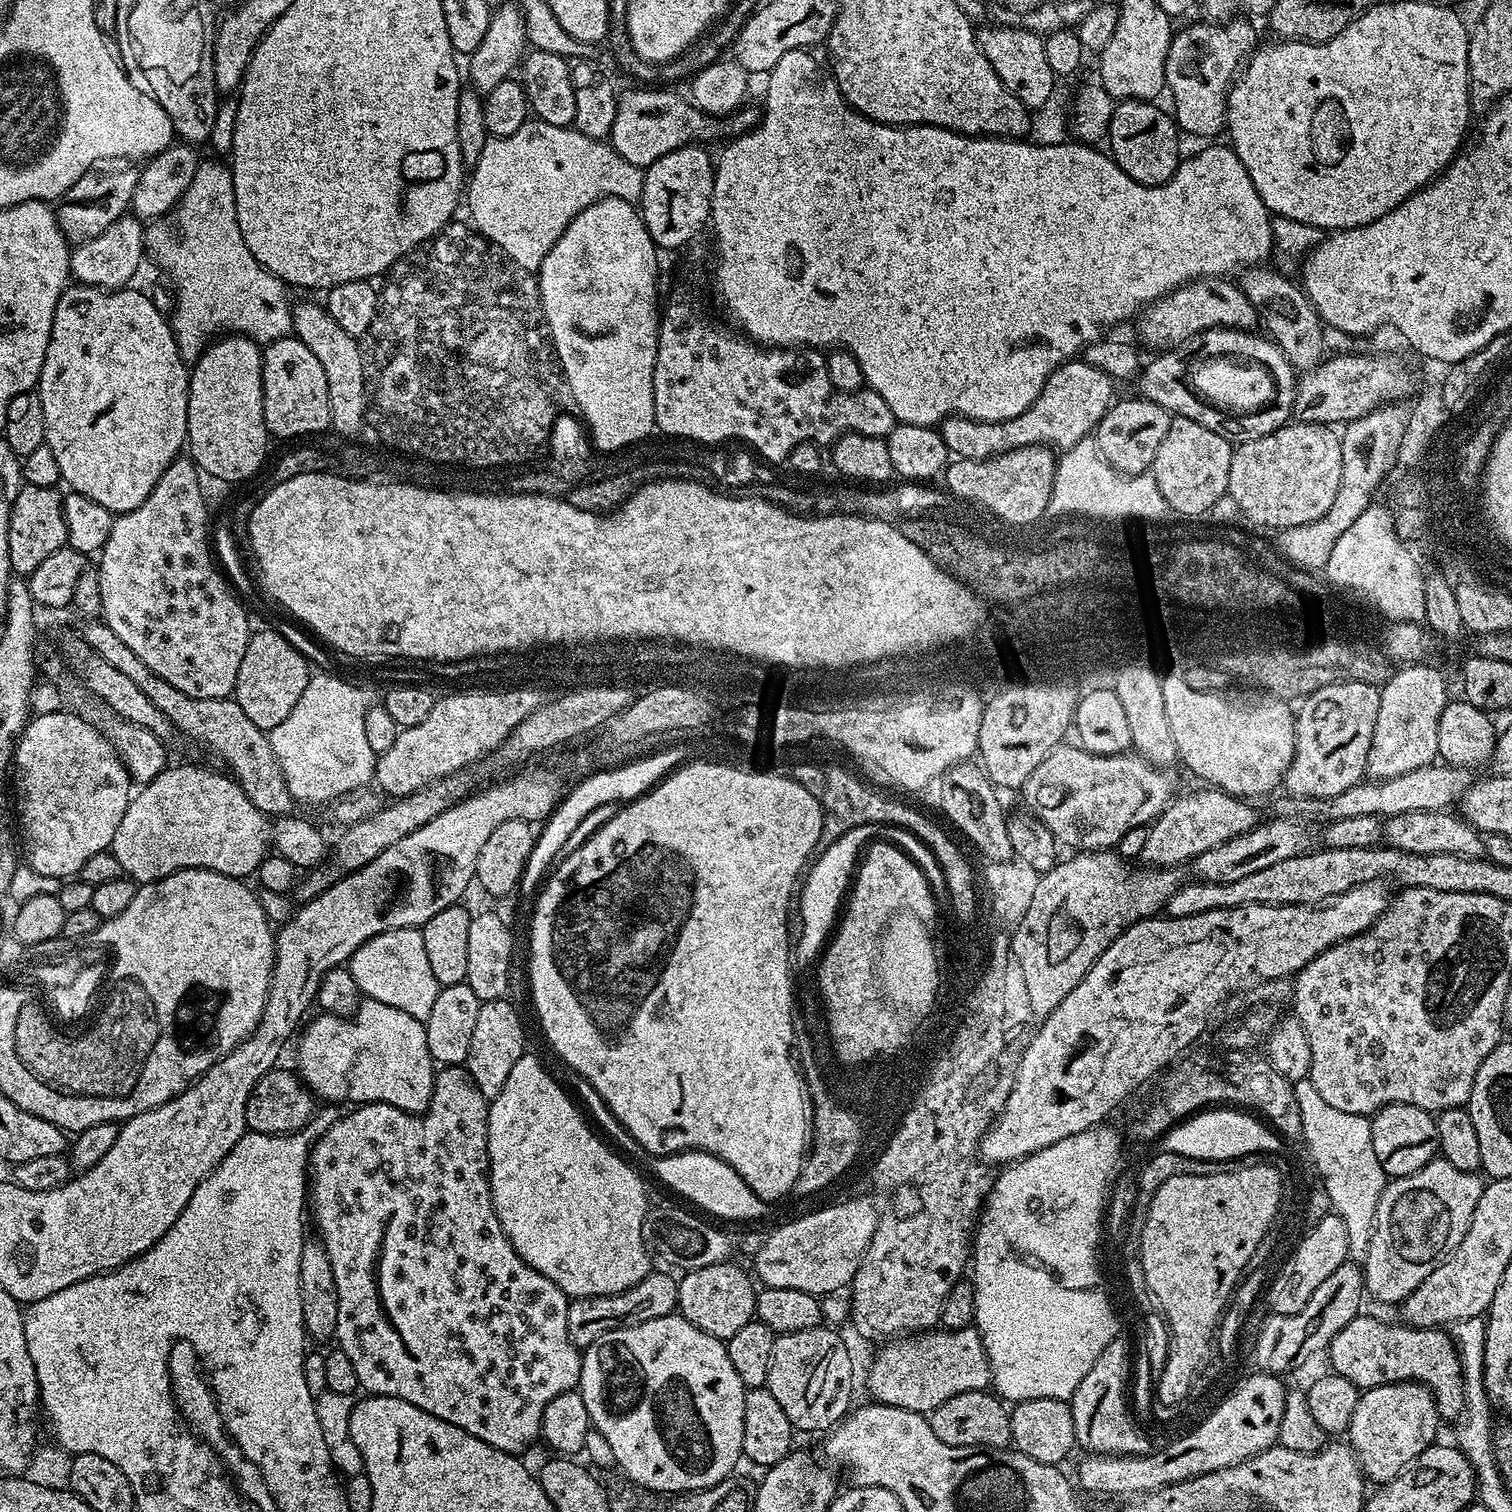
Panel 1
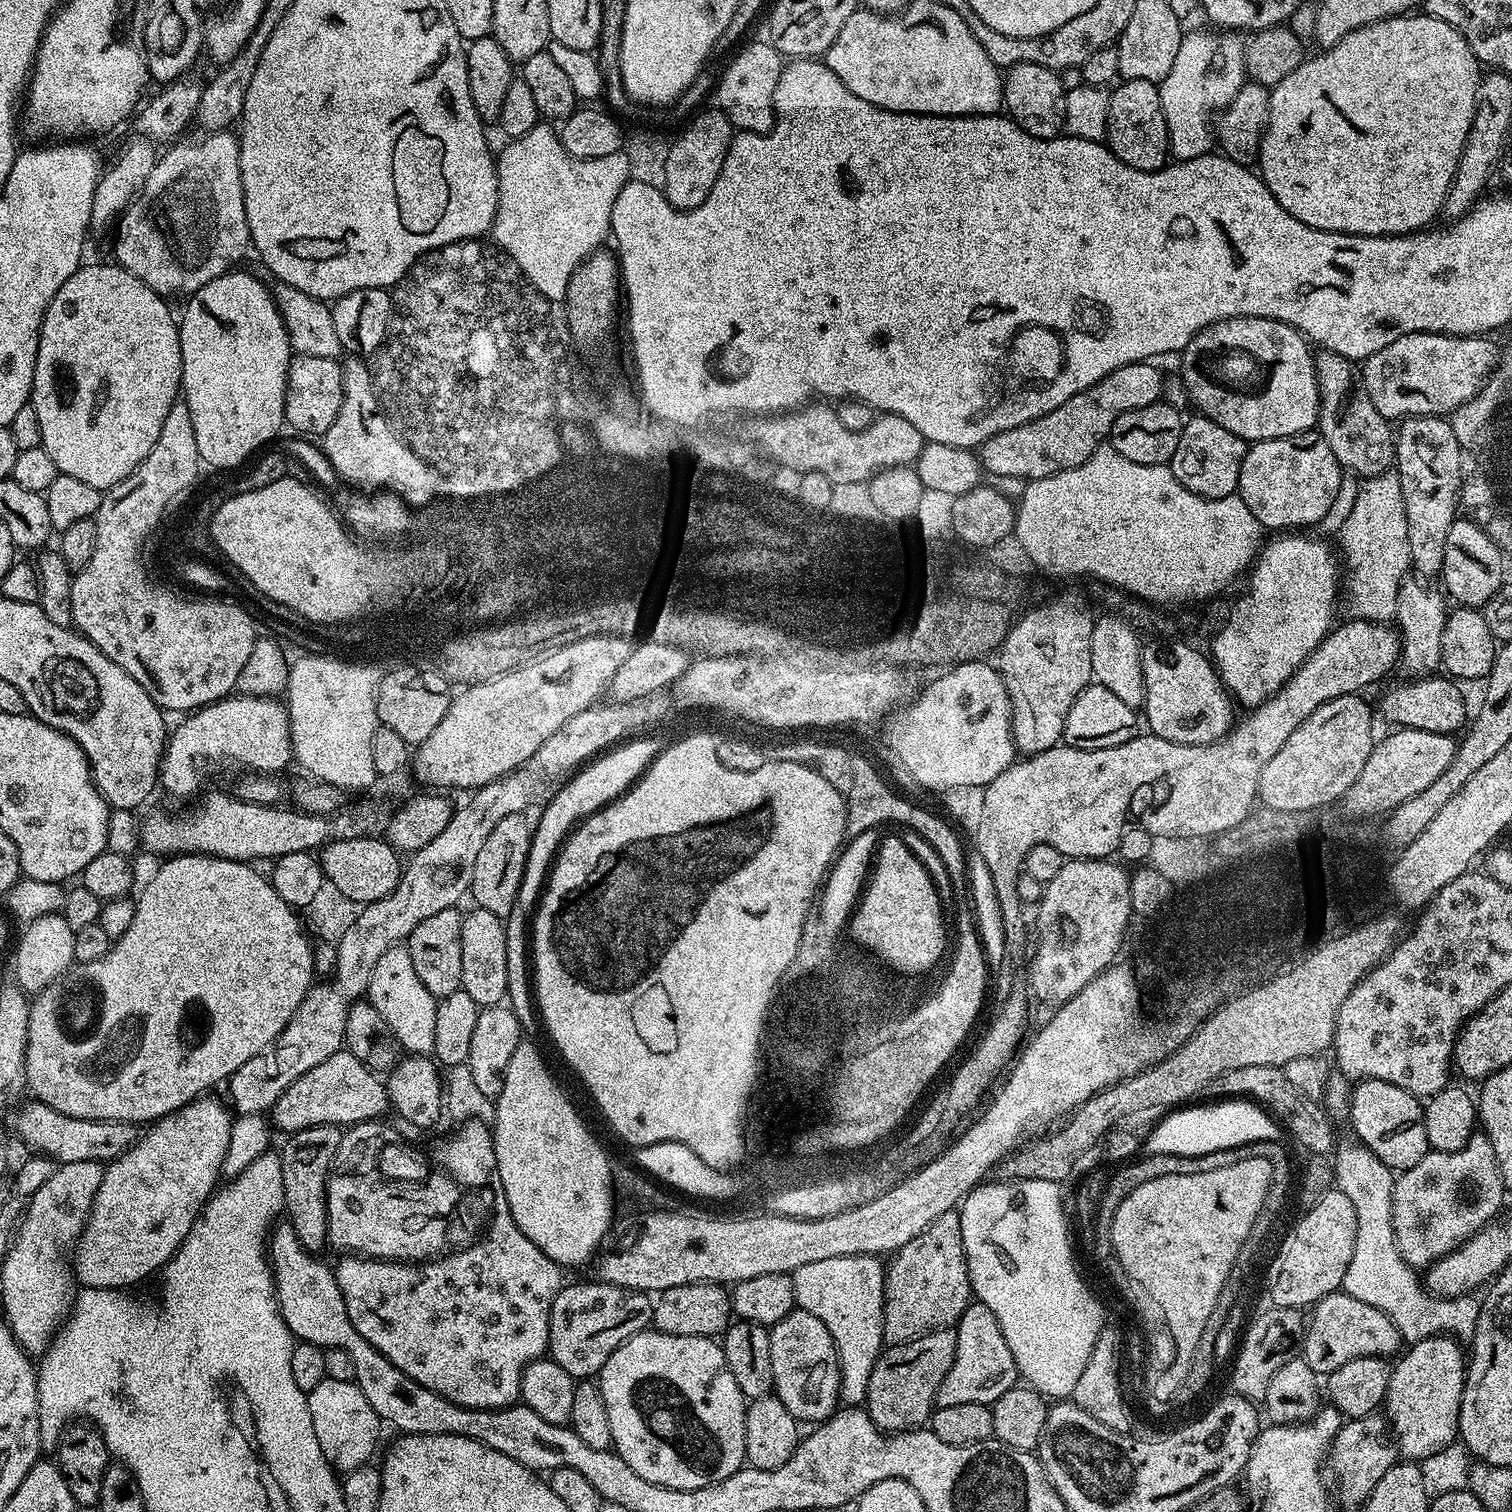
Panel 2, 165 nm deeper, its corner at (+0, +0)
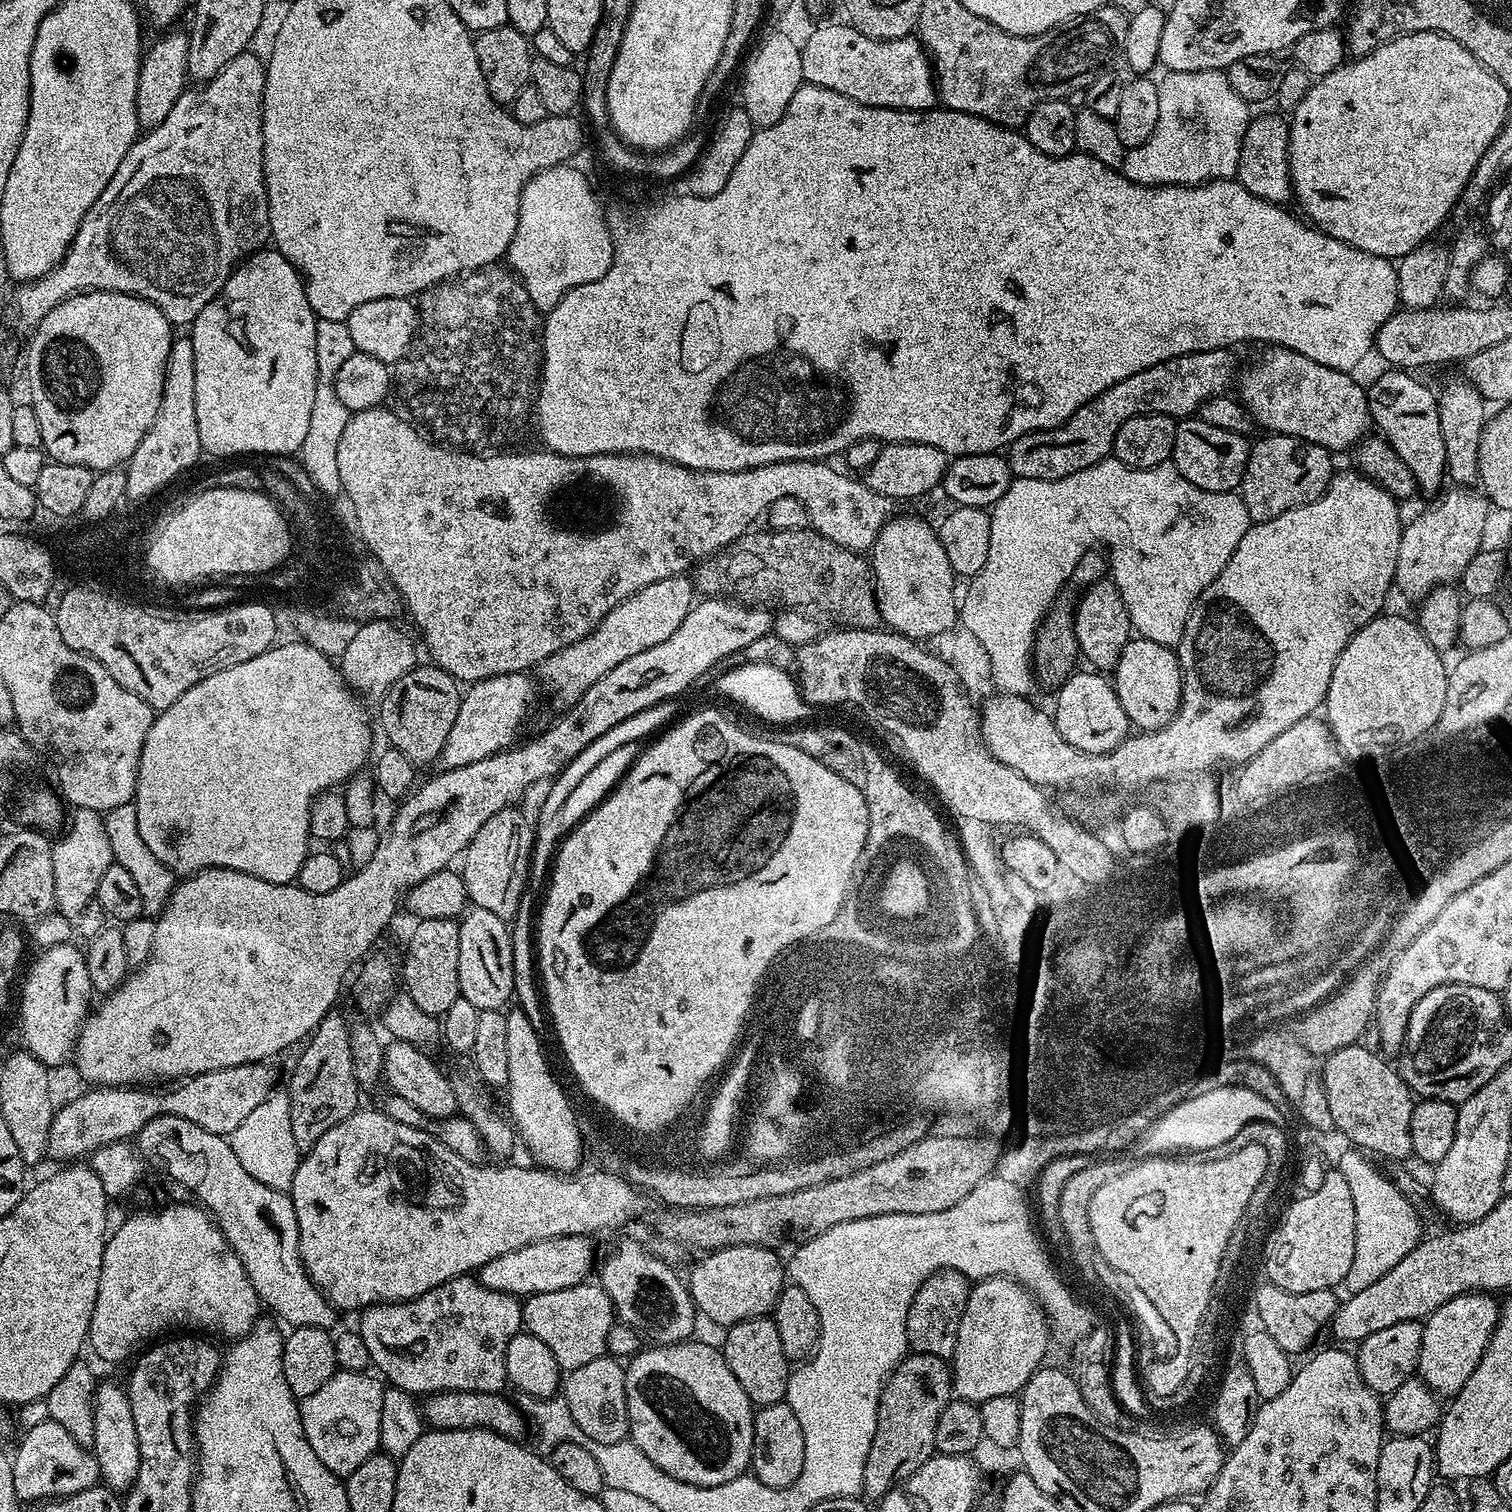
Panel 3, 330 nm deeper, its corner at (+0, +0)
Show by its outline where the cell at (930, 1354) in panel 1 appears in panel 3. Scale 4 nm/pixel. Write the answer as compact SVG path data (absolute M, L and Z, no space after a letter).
M988 1276L985 1280L975 1281L968 1289L966 1310L962 1310L962 1322L958 1322L958 1342L954 1346L954 1354L950 1361L952 1387L955 1395L961 1400L970 1400L973 1404L979 1406L981 1402L990 1398L1002 1398L1003 1396L1019 1394L1026 1386L1028 1379L1045 1363L1044 1355L1048 1352L1048 1332L1050 1333L1050 1325L1047 1316L1044 1315L1043 1308L1040 1307L1040 1301L1019 1280L1014 1280L1010 1276Z

